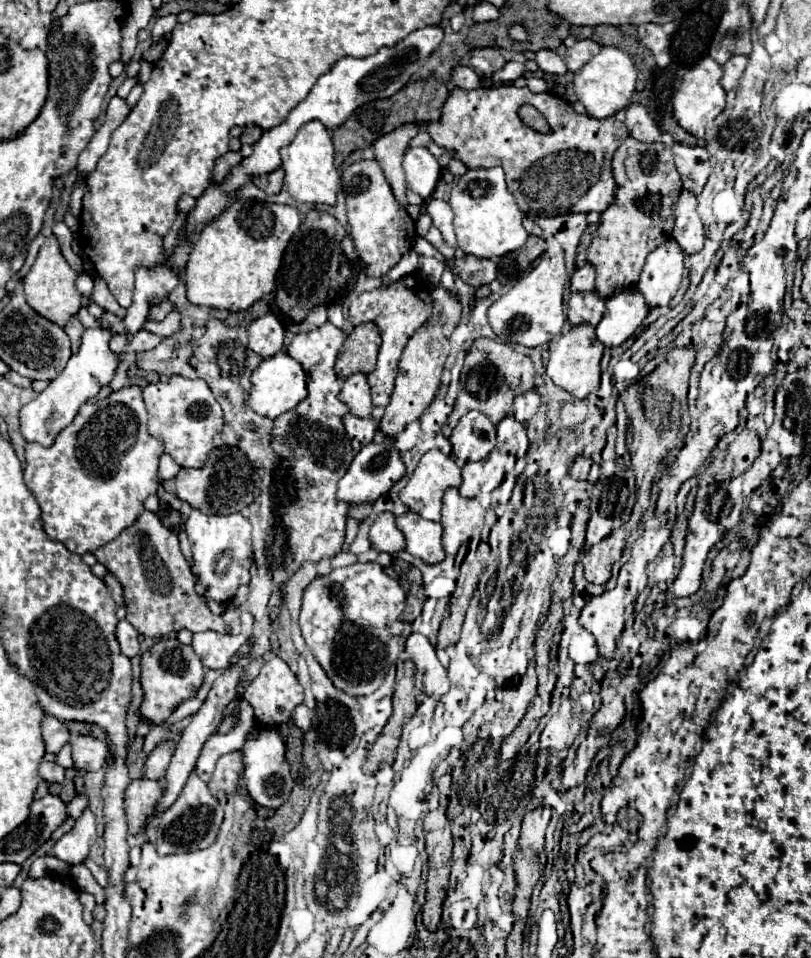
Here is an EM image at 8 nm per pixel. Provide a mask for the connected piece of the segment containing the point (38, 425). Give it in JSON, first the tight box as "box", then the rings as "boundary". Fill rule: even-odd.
{"box":[20,328,120,446],"boundary":[[[86,328],[80,338],[80,348],[70,356],[66,368],[38,394],[36,400],[26,404],[20,410],[20,428],[22,436],[28,442],[40,442],[42,446],[50,446],[60,430],[68,426],[78,414],[80,406],[98,396],[102,386],[108,386],[120,366],[120,354],[110,350],[110,340],[114,332],[108,328]]]}

